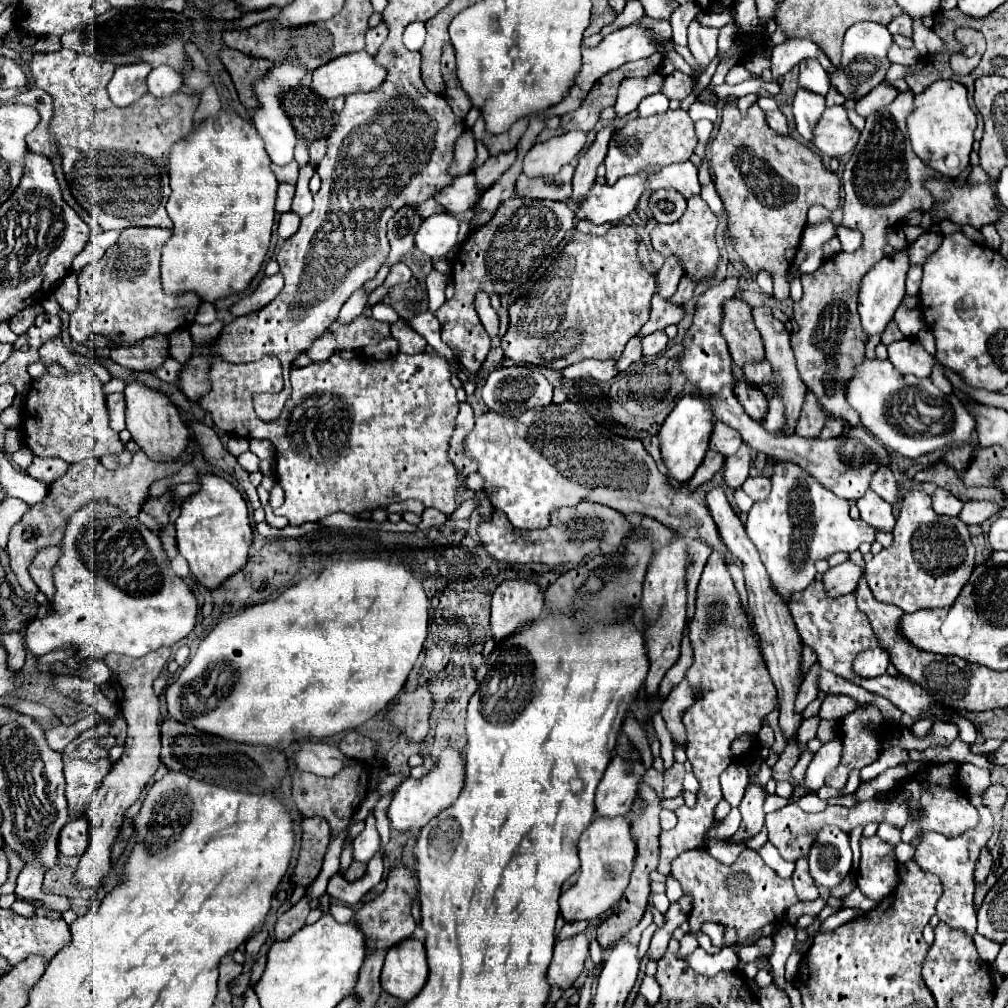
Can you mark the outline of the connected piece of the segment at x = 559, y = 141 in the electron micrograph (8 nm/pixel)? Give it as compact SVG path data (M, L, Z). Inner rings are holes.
M567 132L543 144L535 144L523 160L525 176L543 178L557 174L561 166L569 164L583 150L585 140L587 140L585 132Z

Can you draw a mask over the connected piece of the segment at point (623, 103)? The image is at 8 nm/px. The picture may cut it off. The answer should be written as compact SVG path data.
M659 72L639 76L639 78L625 78L619 86L619 96L617 96L617 102L613 106L617 118L623 118L623 116L635 112L639 102L645 96L661 90L661 84L663 84L663 76Z

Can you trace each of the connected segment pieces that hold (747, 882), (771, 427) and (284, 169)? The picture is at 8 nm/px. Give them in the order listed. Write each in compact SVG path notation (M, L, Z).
M745 848L737 862L731 866L717 862L711 854L703 850L683 852L683 856L673 862L671 876L679 880L683 892L693 894L695 898L689 916L693 936L699 932L703 922L717 922L723 926L737 928L739 940L743 940L745 936L757 934L757 930L761 930L765 924L781 922L785 912L799 902L793 890L793 882L775 876L775 872L771 872L771 868L763 862L758 852L749 848Z
M771 380L761 388L763 390L763 394L767 396L767 400L769 400L769 412L767 412L767 416L763 418L763 428L767 430L767 432L773 432L773 434L783 434L783 426L785 426L785 416L783 416L783 402L777 398L777 396L773 396L771 394Z
M295 160L285 166L271 163L271 169L275 173L278 182L296 185L299 175L299 165Z

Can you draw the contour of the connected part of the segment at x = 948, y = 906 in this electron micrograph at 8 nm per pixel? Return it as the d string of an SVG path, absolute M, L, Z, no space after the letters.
M977 808L977 812L979 812L979 822L977 822L977 828L973 828L971 832L965 832L957 838L947 838L943 834L929 832L923 836L921 844L915 850L917 864L941 878L943 896L937 902L939 920L951 928L965 930L971 936L977 930L977 916L975 916L975 908L973 908L973 892L975 892L973 870L975 870L975 862L979 858L979 850L987 844L987 840L991 838L991 832L993 832L991 812L987 808Z

